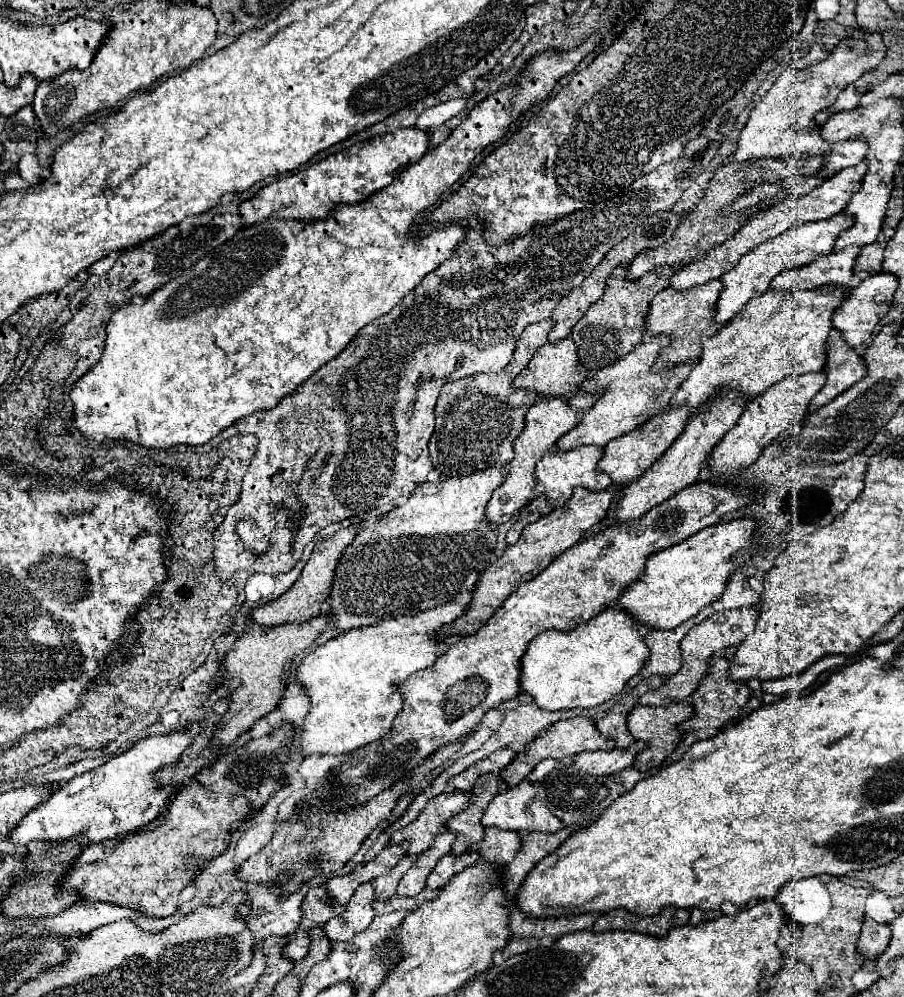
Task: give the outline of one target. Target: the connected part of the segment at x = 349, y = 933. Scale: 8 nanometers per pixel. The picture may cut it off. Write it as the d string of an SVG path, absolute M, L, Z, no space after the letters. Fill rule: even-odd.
M366 882L366 884L358 886L354 896L346 904L346 910L340 916L334 916L330 922L326 922L326 926L324 926L326 936L332 942L338 942L338 940L348 942L358 932L366 930L370 926L370 922L374 920L372 900L374 900L374 884Z

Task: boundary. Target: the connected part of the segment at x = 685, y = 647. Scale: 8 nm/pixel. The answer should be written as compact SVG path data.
M744 606L744 608L734 608L728 612L716 612L710 618L706 618L704 622L700 622L698 626L694 626L680 642L682 648L682 670L678 670L678 674L670 676L662 688L654 690L654 692L646 692L640 698L642 706L664 706L664 704L674 704L674 702L682 702L686 700L704 680L704 676L708 674L710 668L710 656L726 646L738 646L748 634L754 632L758 620L758 606Z

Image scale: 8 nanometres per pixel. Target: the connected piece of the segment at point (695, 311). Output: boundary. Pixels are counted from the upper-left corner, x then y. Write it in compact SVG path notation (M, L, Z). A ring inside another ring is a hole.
M714 280L714 282L706 282L702 286L694 286L688 290L666 288L654 296L654 300L650 304L650 312L646 316L644 334L646 336L656 336L656 334L670 334L672 336L672 344L666 346L658 356L656 370L662 370L672 364L682 364L682 362L694 360L698 354L702 354L702 340L720 330L720 324L714 322L716 302L718 302L720 292L722 292L722 282Z

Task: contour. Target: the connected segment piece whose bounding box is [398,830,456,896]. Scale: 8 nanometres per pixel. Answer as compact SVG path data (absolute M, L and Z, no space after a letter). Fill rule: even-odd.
M444 830L436 840L434 844L414 862L414 866L404 874L404 878L400 880L398 884L398 894L400 896L416 896L424 890L426 886L426 878L428 874L434 870L436 862L450 852L452 844L456 840L456 834L452 830Z

